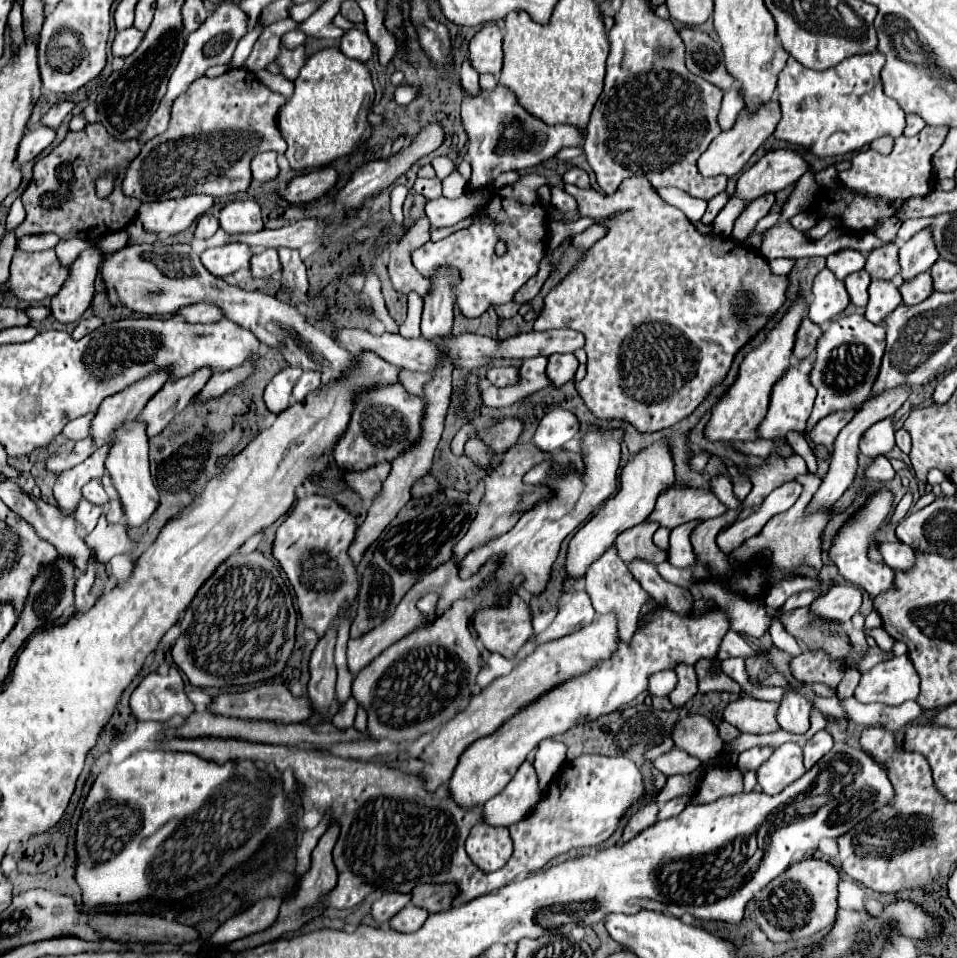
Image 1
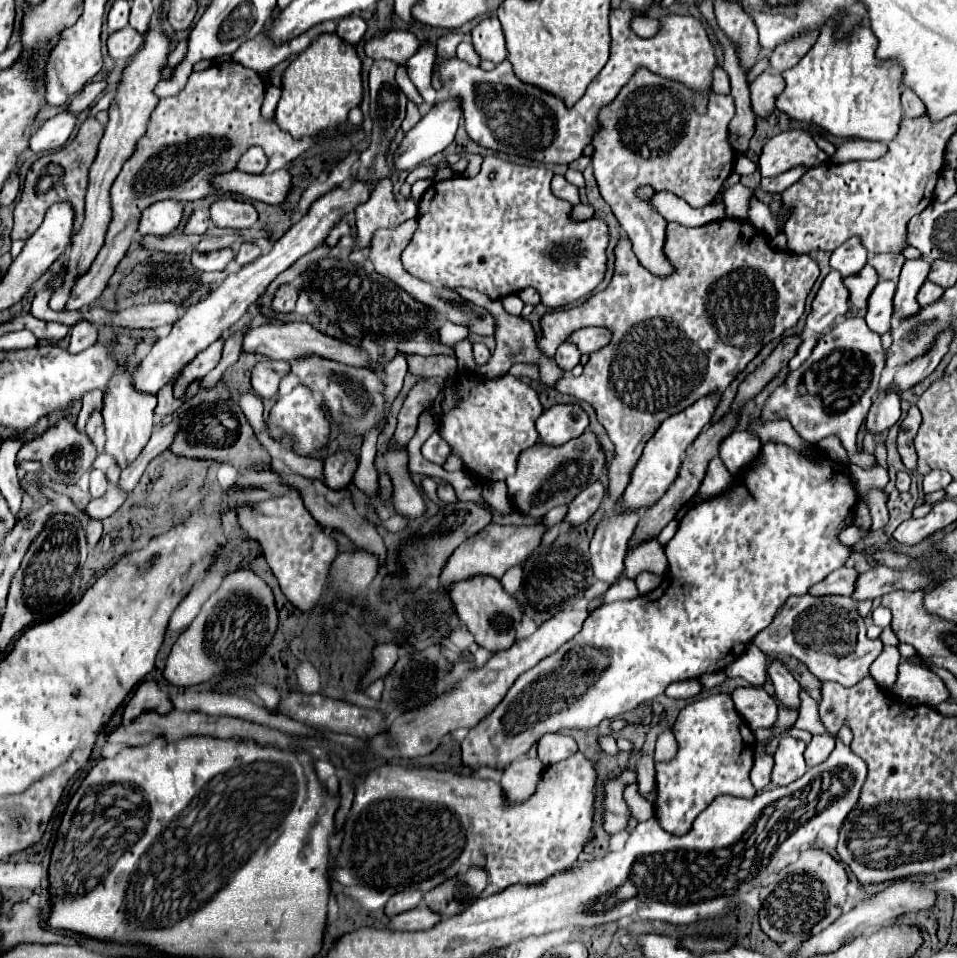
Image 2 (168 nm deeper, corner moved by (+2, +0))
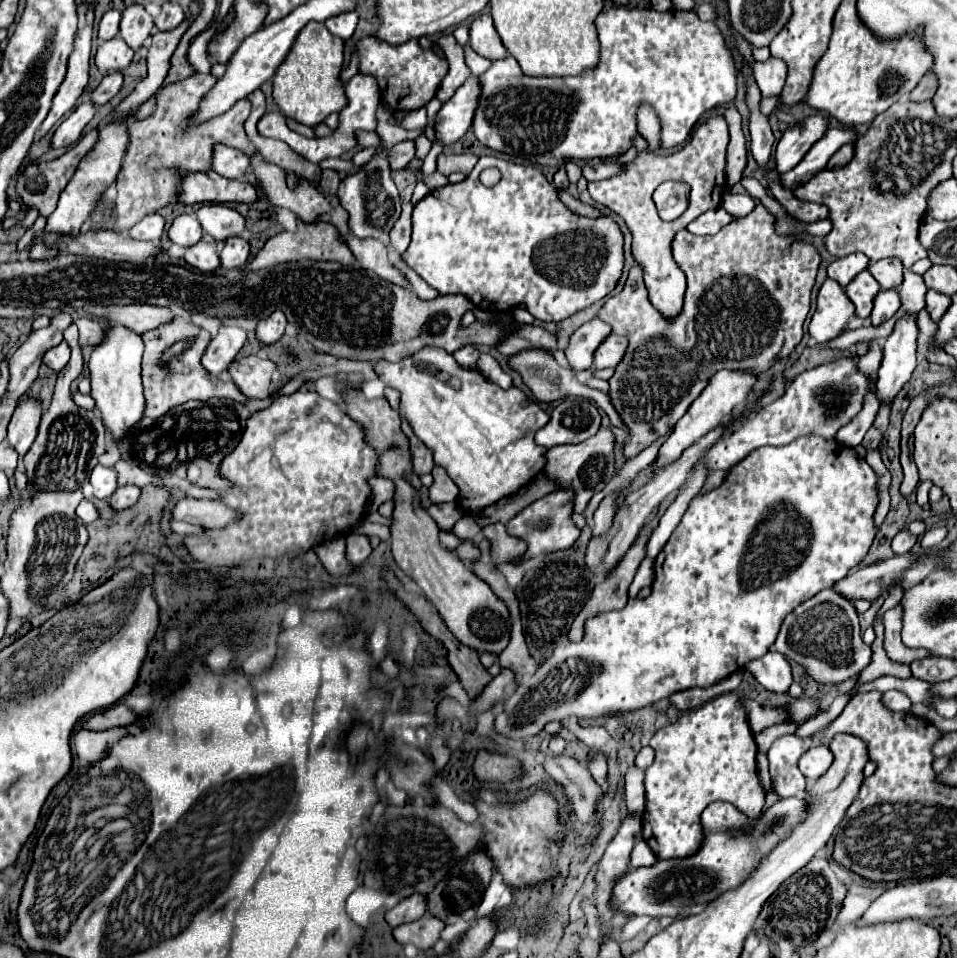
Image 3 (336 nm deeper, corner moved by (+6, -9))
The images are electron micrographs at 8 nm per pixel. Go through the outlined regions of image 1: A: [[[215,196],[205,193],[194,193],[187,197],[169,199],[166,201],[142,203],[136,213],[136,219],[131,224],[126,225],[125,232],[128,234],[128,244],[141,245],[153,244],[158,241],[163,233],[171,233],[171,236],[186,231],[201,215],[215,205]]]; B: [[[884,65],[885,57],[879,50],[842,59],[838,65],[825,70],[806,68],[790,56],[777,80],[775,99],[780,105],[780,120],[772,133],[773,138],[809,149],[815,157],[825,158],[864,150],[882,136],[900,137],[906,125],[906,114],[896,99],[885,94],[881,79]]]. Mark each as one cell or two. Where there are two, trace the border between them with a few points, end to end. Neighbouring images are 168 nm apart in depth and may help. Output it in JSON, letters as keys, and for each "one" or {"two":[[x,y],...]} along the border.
{"A":{"two":[[136,218],[147,231],[155,232],[159,236]]},"B":"one"}

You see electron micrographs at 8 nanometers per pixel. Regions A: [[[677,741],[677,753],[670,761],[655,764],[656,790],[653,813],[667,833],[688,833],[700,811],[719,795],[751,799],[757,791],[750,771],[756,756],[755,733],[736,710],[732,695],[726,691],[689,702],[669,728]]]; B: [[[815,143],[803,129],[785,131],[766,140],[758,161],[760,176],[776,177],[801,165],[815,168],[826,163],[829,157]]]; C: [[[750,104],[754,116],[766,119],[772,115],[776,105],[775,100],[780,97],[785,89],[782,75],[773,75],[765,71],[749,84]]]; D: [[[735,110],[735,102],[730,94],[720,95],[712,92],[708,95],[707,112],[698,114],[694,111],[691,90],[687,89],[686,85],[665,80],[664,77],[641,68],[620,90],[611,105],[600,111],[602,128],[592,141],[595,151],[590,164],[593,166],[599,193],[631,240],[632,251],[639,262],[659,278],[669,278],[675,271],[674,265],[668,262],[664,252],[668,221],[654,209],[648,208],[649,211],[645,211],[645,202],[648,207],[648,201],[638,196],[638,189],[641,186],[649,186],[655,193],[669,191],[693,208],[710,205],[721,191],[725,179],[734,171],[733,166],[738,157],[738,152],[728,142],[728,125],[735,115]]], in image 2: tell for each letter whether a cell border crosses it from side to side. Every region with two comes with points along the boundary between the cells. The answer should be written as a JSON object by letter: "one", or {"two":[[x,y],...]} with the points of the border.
{"A":"one","B":"one","C":"one","D":"one"}

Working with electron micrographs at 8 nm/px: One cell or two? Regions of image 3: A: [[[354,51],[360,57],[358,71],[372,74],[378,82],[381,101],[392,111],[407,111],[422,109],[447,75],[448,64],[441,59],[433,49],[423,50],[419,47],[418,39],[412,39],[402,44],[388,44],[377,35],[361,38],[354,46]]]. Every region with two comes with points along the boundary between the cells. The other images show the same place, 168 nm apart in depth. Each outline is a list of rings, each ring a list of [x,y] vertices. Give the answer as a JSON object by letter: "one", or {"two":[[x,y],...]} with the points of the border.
{"A":"one"}

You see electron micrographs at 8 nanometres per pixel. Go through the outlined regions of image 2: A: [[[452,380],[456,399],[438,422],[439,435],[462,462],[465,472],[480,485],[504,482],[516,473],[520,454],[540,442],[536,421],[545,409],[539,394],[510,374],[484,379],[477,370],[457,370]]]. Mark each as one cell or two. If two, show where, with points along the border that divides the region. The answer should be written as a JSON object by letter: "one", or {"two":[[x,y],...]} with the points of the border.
{"A":"one"}

